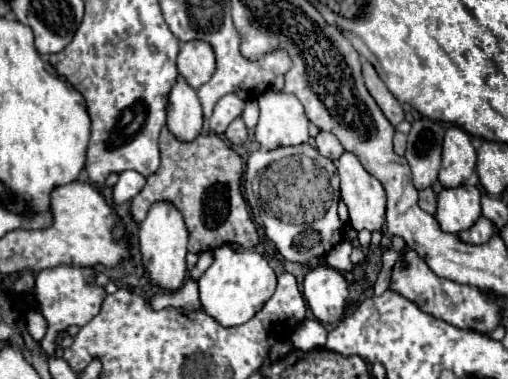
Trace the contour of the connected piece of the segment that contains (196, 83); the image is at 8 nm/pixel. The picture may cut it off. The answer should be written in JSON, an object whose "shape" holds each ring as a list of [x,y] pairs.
{"shape":[[[192,40],[192,42],[182,44],[176,64],[178,64],[178,74],[192,88],[200,88],[202,84],[206,84],[216,70],[214,52],[210,44],[202,40]]]}

